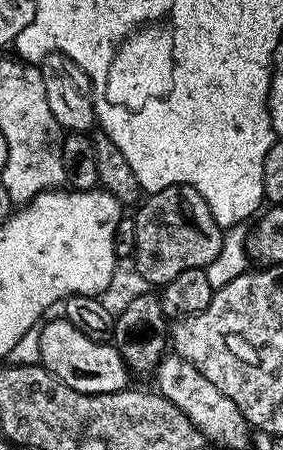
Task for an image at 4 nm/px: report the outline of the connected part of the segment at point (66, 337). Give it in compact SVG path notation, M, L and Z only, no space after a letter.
M68 320L47 321L39 326L41 335L39 364L49 369L62 383L66 383L66 387L74 387L74 391L83 393L113 393L129 388L130 370L115 344L103 345L105 343L103 340L84 334Z

